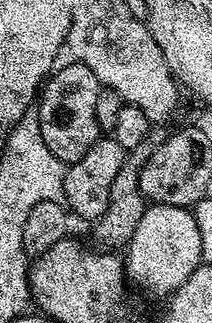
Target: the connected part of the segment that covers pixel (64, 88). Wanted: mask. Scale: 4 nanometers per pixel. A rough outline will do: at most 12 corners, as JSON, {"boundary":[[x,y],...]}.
{"boundary":[[89,66],[56,67],[38,97],[45,146],[64,166],[101,139]]}

